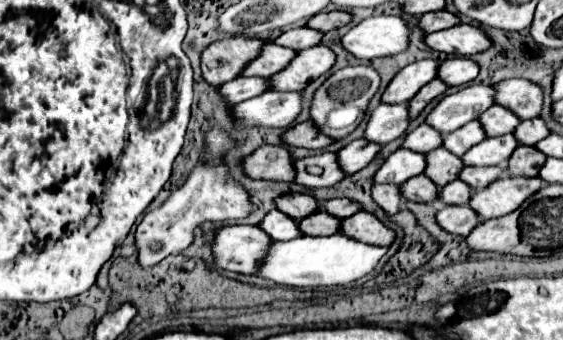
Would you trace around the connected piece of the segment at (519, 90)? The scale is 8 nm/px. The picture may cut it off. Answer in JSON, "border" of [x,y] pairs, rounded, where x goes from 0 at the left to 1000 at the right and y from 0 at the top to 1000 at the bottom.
{"border":[[[893,235],[879,253],[879,294],[908,318],[922,347],[954,347],[964,318],[964,259],[943,235]]]}

